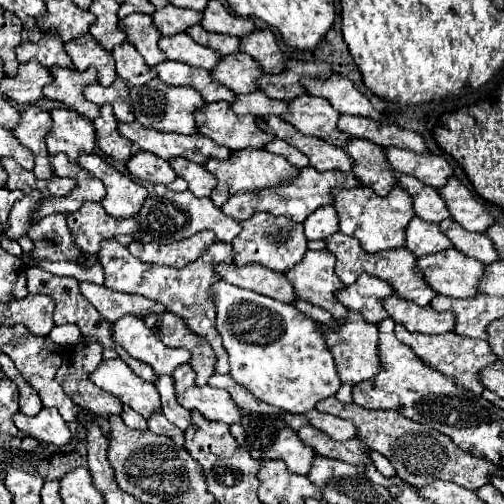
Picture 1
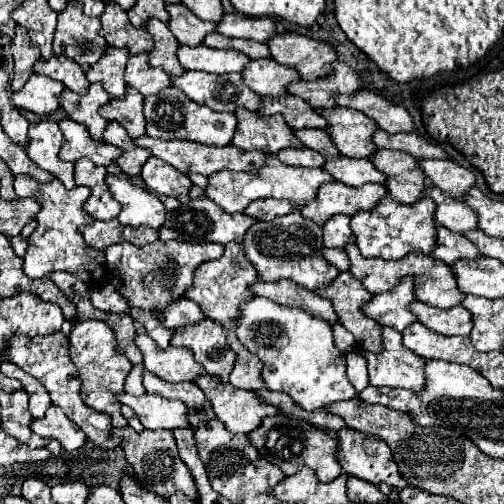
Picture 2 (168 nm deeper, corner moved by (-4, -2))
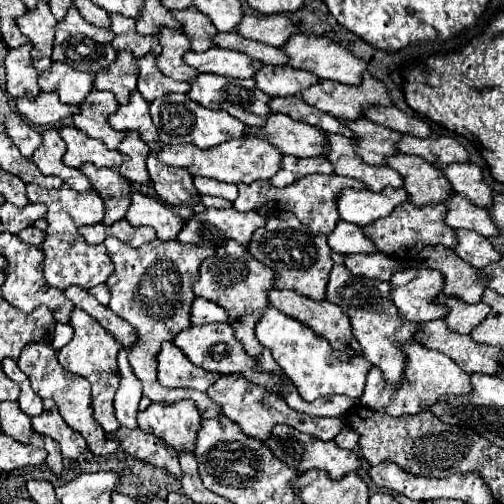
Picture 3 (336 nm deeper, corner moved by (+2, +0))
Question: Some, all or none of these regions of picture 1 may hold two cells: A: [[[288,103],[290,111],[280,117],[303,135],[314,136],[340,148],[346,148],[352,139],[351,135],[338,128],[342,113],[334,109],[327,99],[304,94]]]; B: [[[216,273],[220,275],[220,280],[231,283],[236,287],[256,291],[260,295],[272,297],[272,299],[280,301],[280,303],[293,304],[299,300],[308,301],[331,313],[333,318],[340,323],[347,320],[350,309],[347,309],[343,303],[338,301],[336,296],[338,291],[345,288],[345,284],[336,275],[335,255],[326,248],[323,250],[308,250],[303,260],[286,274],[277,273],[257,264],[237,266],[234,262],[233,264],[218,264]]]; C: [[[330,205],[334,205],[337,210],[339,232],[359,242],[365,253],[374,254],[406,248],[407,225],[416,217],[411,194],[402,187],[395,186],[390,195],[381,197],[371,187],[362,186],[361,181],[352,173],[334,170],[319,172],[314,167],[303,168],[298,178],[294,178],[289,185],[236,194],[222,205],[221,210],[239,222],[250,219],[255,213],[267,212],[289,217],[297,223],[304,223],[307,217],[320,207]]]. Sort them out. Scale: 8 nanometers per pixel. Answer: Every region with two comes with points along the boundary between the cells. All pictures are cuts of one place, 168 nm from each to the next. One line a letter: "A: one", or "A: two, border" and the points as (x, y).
A: one
B: two, border (286, 274), (291, 287), (300, 299)
C: two, border (361, 186), (355, 189), (337, 188), (332, 193), (334, 204)

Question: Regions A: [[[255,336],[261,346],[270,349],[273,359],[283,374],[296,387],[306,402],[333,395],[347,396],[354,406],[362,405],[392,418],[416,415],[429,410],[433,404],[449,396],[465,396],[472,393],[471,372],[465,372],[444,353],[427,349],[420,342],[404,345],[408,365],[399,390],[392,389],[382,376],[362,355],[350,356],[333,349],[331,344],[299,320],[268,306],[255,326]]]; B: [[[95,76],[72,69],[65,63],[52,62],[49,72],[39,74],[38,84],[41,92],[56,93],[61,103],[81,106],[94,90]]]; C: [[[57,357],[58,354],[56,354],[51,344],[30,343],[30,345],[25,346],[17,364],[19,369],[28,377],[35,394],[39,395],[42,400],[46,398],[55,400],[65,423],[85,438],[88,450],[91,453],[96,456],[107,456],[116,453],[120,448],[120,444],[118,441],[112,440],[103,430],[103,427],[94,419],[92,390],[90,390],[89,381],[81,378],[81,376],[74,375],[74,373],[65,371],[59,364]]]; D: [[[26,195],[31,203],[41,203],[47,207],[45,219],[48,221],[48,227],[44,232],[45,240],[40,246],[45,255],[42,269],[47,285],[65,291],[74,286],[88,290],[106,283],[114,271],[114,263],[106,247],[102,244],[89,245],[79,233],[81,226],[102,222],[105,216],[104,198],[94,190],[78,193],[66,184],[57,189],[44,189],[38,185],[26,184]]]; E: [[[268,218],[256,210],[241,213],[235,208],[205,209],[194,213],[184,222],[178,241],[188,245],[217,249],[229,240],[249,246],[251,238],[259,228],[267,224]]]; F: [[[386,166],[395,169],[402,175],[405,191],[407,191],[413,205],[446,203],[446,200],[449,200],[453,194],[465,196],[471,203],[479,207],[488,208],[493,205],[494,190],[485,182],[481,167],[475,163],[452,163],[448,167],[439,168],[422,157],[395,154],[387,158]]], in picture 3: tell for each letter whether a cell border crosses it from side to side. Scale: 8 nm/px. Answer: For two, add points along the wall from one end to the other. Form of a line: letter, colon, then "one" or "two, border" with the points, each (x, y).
A: two, border (373, 366), (366, 375), (363, 392), (359, 400), (360, 404)
B: one
C: one
D: one
E: one
F: two, border (442, 168), (442, 174), (449, 181), (455, 193)

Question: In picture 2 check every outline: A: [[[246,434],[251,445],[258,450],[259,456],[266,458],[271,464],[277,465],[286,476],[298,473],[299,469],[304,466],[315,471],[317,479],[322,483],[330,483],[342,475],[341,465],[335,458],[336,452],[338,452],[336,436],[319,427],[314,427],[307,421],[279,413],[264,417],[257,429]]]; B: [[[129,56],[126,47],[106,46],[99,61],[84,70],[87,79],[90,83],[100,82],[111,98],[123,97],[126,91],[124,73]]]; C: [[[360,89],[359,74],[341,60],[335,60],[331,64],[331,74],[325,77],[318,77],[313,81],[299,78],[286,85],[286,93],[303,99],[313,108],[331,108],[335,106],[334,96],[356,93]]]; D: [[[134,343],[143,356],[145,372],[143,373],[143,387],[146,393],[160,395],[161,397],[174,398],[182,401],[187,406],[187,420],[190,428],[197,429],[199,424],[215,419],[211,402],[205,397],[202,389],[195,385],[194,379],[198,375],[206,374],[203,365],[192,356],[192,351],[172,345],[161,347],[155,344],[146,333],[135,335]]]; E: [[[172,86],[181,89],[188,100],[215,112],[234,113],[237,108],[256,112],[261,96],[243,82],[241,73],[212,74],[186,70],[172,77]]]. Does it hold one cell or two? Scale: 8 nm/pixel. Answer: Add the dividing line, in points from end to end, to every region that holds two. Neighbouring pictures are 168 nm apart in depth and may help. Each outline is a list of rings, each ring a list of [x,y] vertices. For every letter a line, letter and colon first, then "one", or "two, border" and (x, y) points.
A: one
B: one
C: one
D: two, border (145, 370), (171, 383), (193, 382)
E: one

